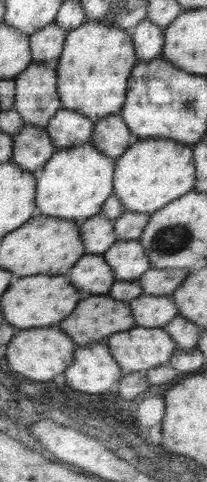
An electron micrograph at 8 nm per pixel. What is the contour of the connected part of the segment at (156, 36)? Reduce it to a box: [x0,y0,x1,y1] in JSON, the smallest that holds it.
[130,19,164,61]

